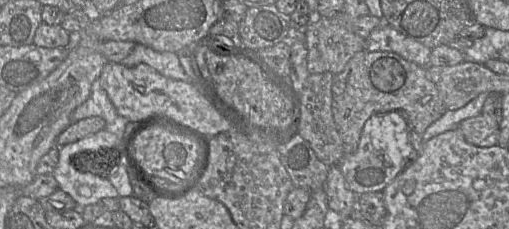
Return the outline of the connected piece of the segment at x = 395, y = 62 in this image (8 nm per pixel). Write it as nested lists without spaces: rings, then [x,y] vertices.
[[[363,50],[355,54],[343,71],[334,75],[332,112],[345,155],[356,152],[365,122],[374,114],[400,112],[420,136],[447,109],[426,68],[393,52]]]

